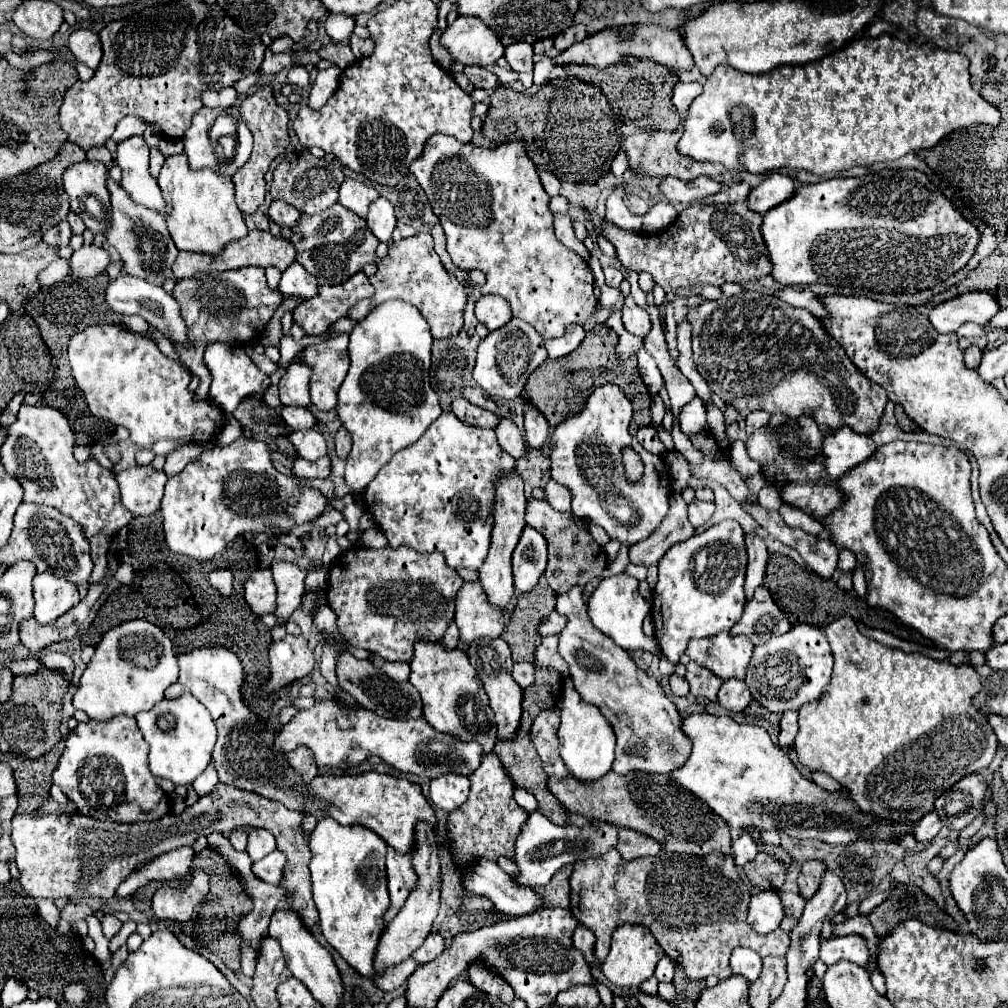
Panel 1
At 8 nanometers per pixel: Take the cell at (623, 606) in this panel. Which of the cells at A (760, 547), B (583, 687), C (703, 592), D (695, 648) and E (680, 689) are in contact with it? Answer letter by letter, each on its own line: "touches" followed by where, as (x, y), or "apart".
A: apart
B: touches (603, 632)
C: touches (657, 642)
D: apart
E: apart

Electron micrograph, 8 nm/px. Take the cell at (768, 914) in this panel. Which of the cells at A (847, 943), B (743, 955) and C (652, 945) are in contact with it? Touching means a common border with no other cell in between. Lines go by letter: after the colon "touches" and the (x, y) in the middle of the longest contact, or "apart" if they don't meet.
A: apart
B: apart
C: apart

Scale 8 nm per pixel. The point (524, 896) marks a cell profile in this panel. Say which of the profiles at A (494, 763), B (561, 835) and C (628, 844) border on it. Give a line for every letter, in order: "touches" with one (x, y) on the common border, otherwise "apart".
A: touches (477, 861)
B: touches (523, 886)
C: apart

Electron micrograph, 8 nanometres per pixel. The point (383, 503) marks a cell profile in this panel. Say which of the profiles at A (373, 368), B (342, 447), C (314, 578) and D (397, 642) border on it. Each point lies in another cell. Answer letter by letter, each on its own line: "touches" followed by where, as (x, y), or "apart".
A: touches (403, 448)
B: apart
C: apart
D: touches (425, 552)

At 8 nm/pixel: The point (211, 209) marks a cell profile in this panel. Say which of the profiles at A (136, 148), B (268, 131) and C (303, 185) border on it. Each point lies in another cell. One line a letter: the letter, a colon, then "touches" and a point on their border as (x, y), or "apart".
A: touches (161, 194)
B: touches (235, 199)
C: apart

